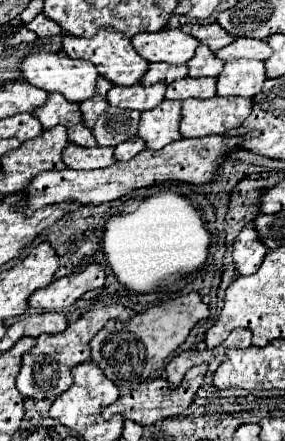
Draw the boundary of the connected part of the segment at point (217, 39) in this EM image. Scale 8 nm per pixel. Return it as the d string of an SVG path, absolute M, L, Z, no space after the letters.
M185 23L181 27L185 33L191 33L193 37L197 37L201 43L205 43L213 53L217 53L221 47L229 45L235 41L235 37L231 33L227 33L219 23L209 23L209 25L199 25L199 23Z

